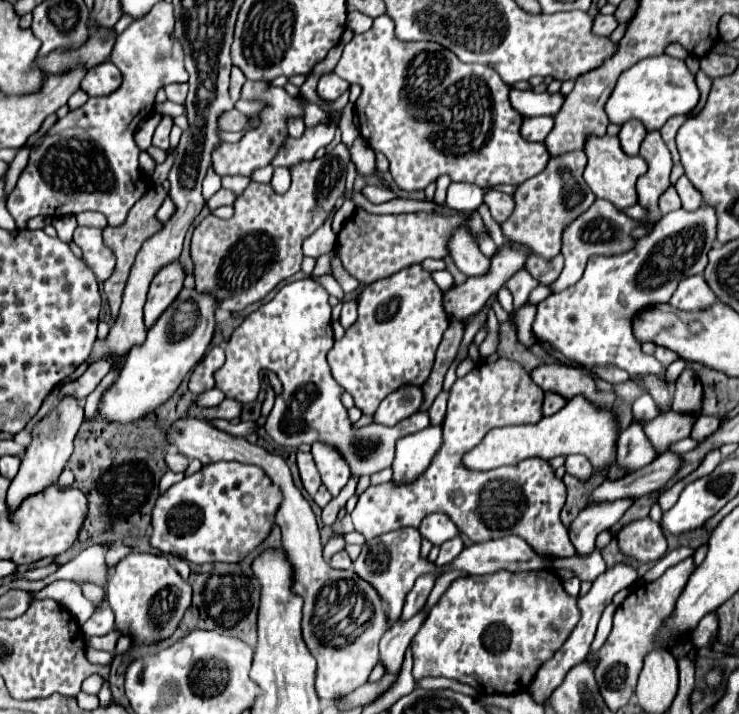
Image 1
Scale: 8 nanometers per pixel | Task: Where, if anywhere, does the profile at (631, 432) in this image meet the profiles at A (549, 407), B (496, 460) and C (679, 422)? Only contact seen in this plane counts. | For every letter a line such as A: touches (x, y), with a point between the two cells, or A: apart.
A: apart
B: touches (617, 459)
C: touches (648, 437)

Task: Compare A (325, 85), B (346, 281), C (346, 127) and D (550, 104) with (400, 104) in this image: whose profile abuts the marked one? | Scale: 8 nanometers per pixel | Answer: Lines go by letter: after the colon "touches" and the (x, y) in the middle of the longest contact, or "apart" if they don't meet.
A: touches (341, 77)
B: apart
C: touches (357, 119)
D: touches (512, 106)

